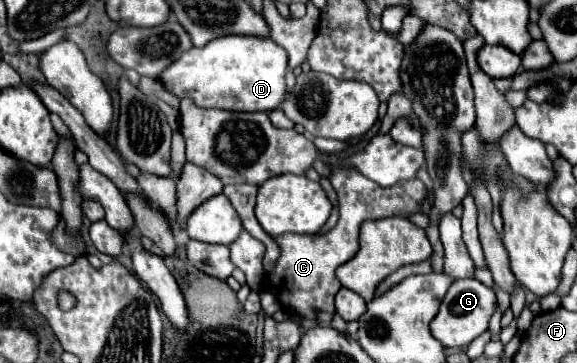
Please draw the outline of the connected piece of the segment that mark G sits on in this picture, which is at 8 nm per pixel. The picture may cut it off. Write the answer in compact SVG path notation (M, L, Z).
M461 279L455 281L449 291L445 293L439 313L435 315L435 319L431 321L431 335L443 345L443 347L465 347L469 345L475 337L479 337L487 327L489 327L489 319L493 315L495 309L495 291L485 287L481 281L477 279Z

